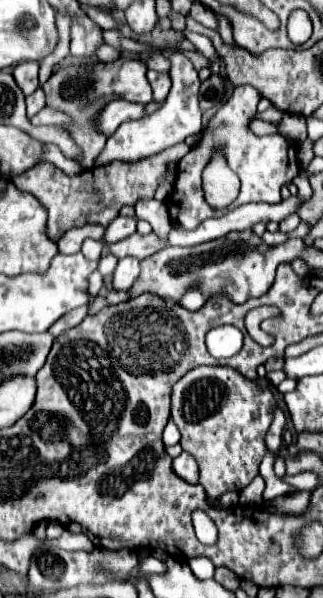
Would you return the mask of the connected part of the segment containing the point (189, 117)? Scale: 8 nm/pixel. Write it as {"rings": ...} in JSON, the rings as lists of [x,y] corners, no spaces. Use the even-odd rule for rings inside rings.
{"rings":[[[172,50],[168,54],[168,60],[170,60],[172,88],[170,88],[164,104],[156,112],[148,114],[146,118],[120,124],[120,128],[108,138],[104,150],[96,158],[96,164],[110,164],[114,160],[136,162],[140,158],[158,154],[158,152],[162,152],[162,150],[166,150],[178,142],[184,142],[186,136],[198,134],[202,130],[202,110],[200,110],[200,102],[198,102],[200,78],[198,78],[194,66],[190,64],[190,60],[180,50]]]}

